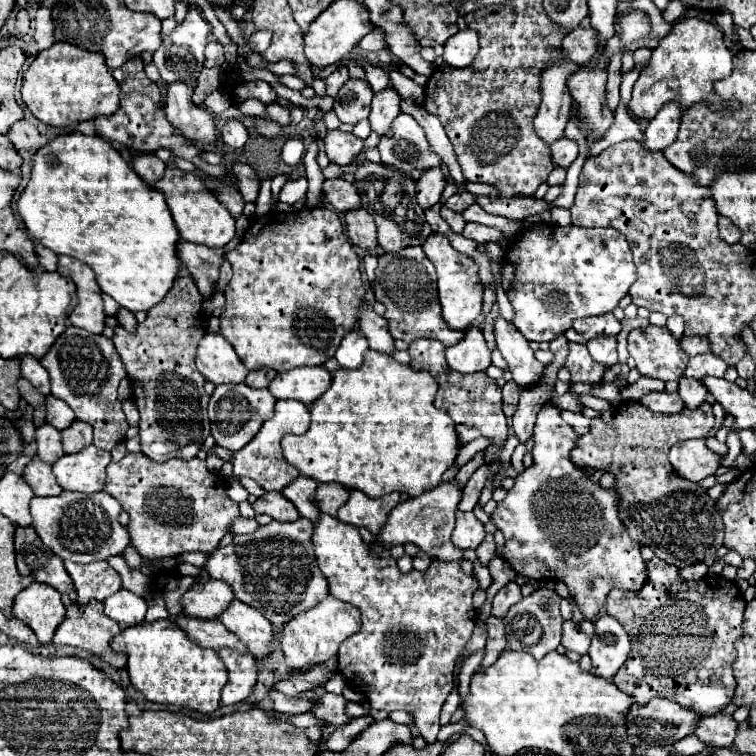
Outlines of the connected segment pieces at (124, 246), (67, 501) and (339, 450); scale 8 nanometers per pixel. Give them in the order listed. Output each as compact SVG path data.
M74 132L58 136L40 148L32 160L32 178L18 200L18 212L34 240L60 256L66 254L86 262L96 272L102 292L110 294L130 312L150 310L160 304L180 276L182 262L176 254L180 234L166 206L164 194L160 194L156 186L148 186L126 164L126 160L98 136Z
M64 492L50 498L36 496L30 502L30 512L34 518L32 526L36 528L38 536L62 560L90 564L122 554L122 550L130 544L128 530L118 522L118 514L122 512L122 508L118 500L114 500L106 492L90 496L80 492Z
M368 350L358 370L340 368L334 372L330 390L310 406L310 430L302 436L284 436L284 456L302 476L314 478L316 482L338 482L344 488L360 490L372 498L392 492L420 496L424 490L440 484L442 474L454 464L460 450L452 418L434 406L436 390L438 384L430 372L404 366L390 354Z

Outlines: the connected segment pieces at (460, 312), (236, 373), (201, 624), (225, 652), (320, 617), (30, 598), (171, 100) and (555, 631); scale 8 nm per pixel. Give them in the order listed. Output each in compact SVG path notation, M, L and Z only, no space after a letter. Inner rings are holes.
M432 232L426 244L422 244L426 256L432 260L436 274L438 274L438 294L440 294L440 304L442 304L442 314L448 326L454 330L466 330L482 312L482 296L484 296L484 284L480 282L478 276L478 266L474 260L458 250L452 248L450 240L440 234Z
M206 334L198 346L198 370L212 384L240 384L248 376L248 368L236 356L232 344L222 334Z
M186 614L176 616L176 624L192 642L196 642L200 648L212 648L218 650L220 646L236 648L240 652L248 652L244 644L236 638L236 634L228 632L222 622L216 620L202 620L202 618L188 618Z
M220 648L218 654L230 674L226 686L222 688L222 704L232 706L232 704L244 702L256 684L258 668L254 658L250 654L240 654L228 648Z
M328 596L324 602L314 606L312 610L306 610L304 614L298 614L288 622L282 630L282 652L286 658L286 664L290 670L304 672L314 664L322 664L338 654L340 644L352 634L360 630L360 614L354 606L346 602L338 602L336 598Z
M32 582L16 596L14 616L26 622L42 644L52 642L52 636L66 616L66 608L60 600L60 592L48 584Z
M176 82L166 88L162 102L164 102L168 122L184 138L190 138L198 144L212 144L212 142L216 142L214 118L206 108L196 106L190 100L190 94L192 94L192 84ZM182 86L186 86L186 88L182 88ZM182 94L188 94L188 96L182 96Z
M538 588L534 594L530 594L528 598L522 598L516 606L512 606L510 612L504 616L508 650L530 652L536 660L540 660L548 652L556 650L560 646L562 622L564 622L558 606L560 606L560 596L548 588Z

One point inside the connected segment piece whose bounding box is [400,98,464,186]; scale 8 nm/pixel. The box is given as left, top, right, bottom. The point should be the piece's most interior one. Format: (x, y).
(436, 135)

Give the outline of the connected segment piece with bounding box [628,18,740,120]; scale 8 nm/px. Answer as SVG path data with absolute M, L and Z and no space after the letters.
M684 18L678 20L672 26L672 32L660 40L658 48L652 50L648 68L640 74L640 78L634 84L634 92L628 108L636 118L646 118L646 120L652 120L656 112L668 102L680 104L682 112L686 112L694 104L706 104L710 110L716 112L720 110L736 112L740 110L738 100L724 102L718 96L714 96L714 100L708 96L708 94L716 94L714 82L730 74L732 74L732 52L728 52L728 48L724 46L720 28L700 18Z

